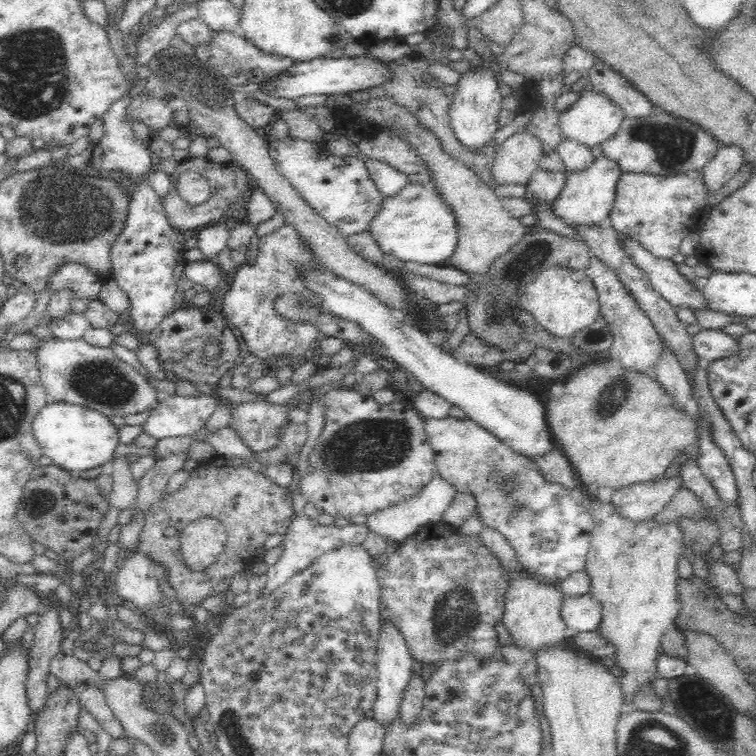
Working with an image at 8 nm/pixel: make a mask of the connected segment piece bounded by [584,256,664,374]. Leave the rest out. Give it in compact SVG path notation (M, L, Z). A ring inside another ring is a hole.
M590 257L588 268L585 268L584 274L596 287L601 315L606 319L613 334L612 346L603 353L603 357L609 360L616 360L622 367L638 373L652 373L662 354L664 343L660 335L656 333L654 325L650 324L650 319L638 307L638 303L634 301L630 291L620 283L618 275L599 258Z

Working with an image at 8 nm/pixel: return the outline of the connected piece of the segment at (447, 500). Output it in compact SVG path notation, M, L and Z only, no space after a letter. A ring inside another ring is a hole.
M438 474L421 493L396 506L368 515L364 525L368 527L368 532L373 532L382 537L382 539L386 540L386 543L387 541L394 541L394 543L400 545L404 540L414 538L418 531L426 533L428 528L440 523L444 511L450 506L456 495L456 490Z

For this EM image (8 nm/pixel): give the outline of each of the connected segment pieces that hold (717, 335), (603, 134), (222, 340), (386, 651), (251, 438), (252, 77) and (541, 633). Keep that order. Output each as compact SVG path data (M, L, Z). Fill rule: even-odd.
M699 329L697 334L692 335L691 345L698 358L710 362L738 352L736 337L732 337L720 329Z
M583 90L576 103L560 111L557 118L564 139L590 148L612 138L625 119L618 105L594 90Z
M207 307L178 308L171 312L148 335L148 345L152 345L158 351L158 363L164 370L167 378L193 382L209 383L211 386L224 376L228 370L240 361L240 348L235 333L226 324L226 316L223 313ZM208 341L218 341L220 352L216 358L208 358L205 355L205 344Z
M384 623L381 626L380 636L378 639L378 648L376 653L376 664L378 671L376 700L373 702L372 710L374 719L380 723L384 730L388 725L400 718L399 712L403 694L408 692L412 672L412 657L408 651L408 645L400 631L392 623Z
M264 400L235 404L229 426L245 446L252 451L275 448L278 428L289 425L288 406L270 404Z
M214 30L210 42L192 46L193 56L208 67L214 68L220 75L224 76L230 85L250 85L262 83L267 79L274 79L281 73L288 71L297 62L293 58L286 58L273 54L266 54L258 47L248 42L240 32L228 32L224 30Z
M519 570L517 577L510 582L507 588L504 614L501 618L511 638L510 644L535 654L540 649L550 648L564 640L569 631L564 619L558 613L563 599L558 584L546 583L536 575L528 575L526 571Z

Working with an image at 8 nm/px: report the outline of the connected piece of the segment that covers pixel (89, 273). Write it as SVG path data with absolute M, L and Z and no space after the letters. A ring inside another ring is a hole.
M70 262L59 268L51 278L53 292L67 286L73 290L74 298L98 299L101 293L102 279L97 272L90 270L81 262Z

